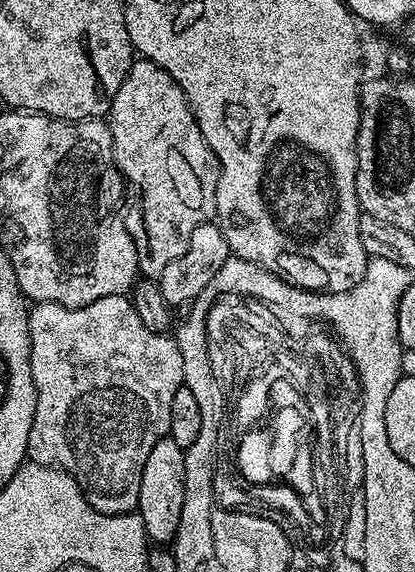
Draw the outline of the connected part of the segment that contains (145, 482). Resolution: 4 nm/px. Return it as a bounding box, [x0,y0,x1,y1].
[137,435,187,543]

